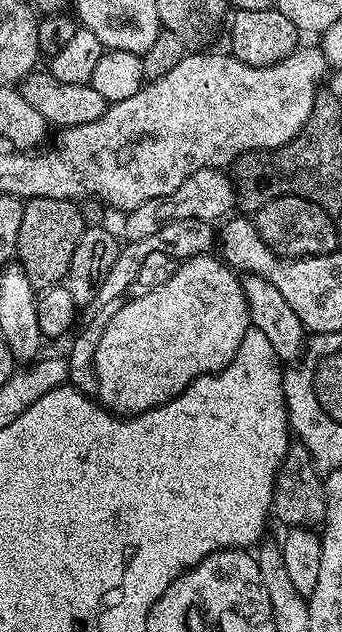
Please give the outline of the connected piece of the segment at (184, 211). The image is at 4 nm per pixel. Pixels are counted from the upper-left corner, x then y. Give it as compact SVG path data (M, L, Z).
M217 167L197 169L197 173L193 173L193 177L189 177L185 181L181 181L181 185L177 185L177 189L173 189L173 193L169 193L165 197L153 197L153 201L145 201L145 205L137 205L137 209L126 212L124 219L127 220L123 223L124 236L122 235L122 238L127 241L141 241L173 221L200 219L214 224L215 219L226 220L234 212L231 210L236 210L236 207L235 180L226 170Z

